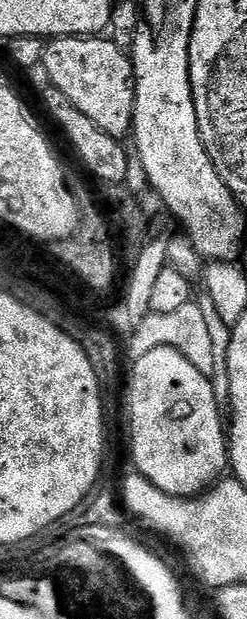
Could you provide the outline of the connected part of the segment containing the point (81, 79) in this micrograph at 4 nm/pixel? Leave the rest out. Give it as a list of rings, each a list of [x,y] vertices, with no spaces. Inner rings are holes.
[[[73,36],[71,38],[53,38],[44,47],[44,61],[42,70],[48,73],[48,82],[58,88],[58,92],[62,92],[62,96],[66,96],[66,100],[70,100],[70,104],[74,104],[74,108],[78,108],[78,112],[82,112],[82,116],[87,116],[89,120],[94,120],[94,124],[98,124],[98,128],[102,128],[102,132],[106,132],[112,138],[121,140],[129,137],[132,130],[132,117],[134,116],[134,108],[136,107],[136,74],[132,70],[131,57],[122,49],[118,48],[118,44],[112,42],[108,36]]]

